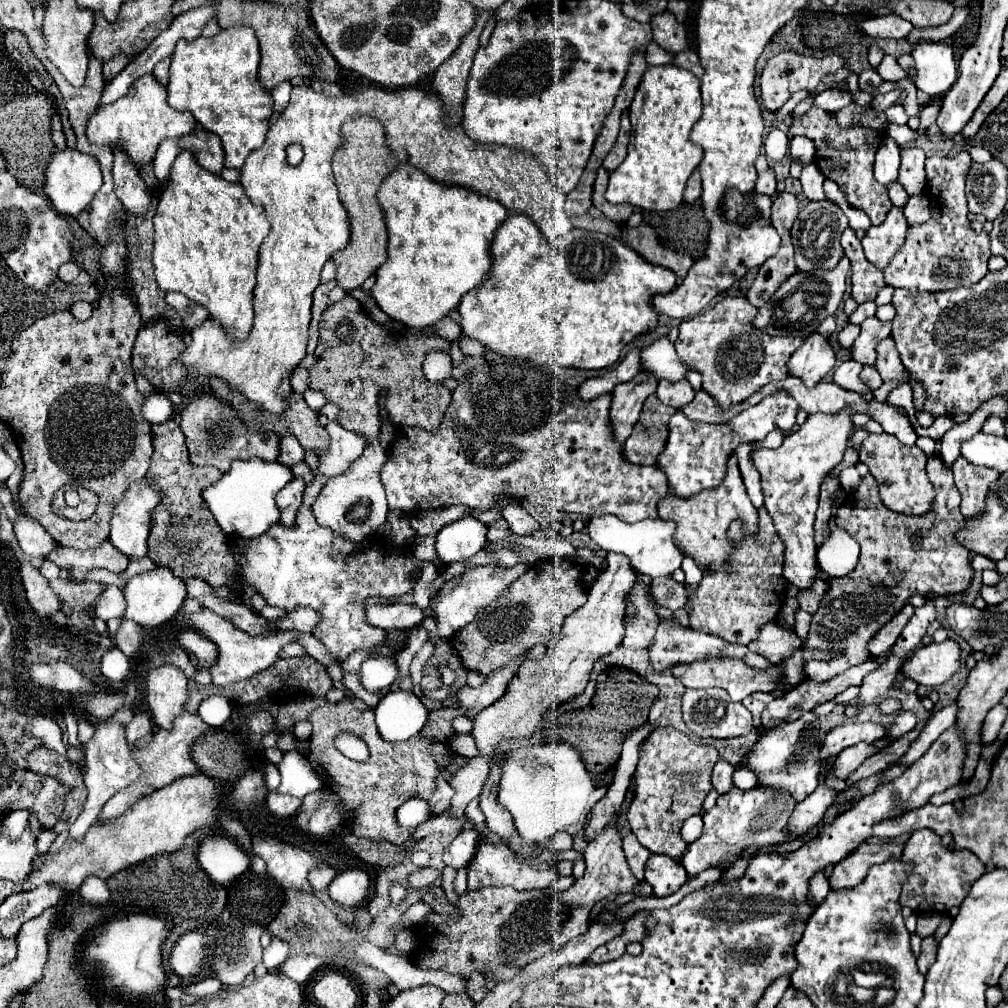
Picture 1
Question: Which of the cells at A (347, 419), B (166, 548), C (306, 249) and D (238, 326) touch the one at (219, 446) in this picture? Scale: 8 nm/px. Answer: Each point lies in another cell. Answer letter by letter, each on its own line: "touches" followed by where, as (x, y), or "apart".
A: apart
B: touches (188, 451)
C: touches (194, 395)
D: apart

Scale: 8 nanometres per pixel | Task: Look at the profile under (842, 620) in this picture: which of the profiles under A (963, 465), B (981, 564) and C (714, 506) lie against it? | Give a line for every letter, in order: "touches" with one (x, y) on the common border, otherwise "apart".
A: touches (959, 493)
B: touches (971, 564)
C: apart

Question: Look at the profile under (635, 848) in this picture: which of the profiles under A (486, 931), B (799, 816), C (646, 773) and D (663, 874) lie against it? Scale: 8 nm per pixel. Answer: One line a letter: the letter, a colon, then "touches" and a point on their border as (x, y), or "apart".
A: touches (627, 862)
B: apart
C: touches (641, 843)
D: touches (643, 867)

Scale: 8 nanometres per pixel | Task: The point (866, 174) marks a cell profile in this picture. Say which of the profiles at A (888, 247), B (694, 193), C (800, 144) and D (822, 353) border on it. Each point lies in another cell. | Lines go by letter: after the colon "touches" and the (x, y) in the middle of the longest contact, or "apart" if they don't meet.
A: touches (883, 220)
B: apart
C: touches (809, 139)
D: apart

